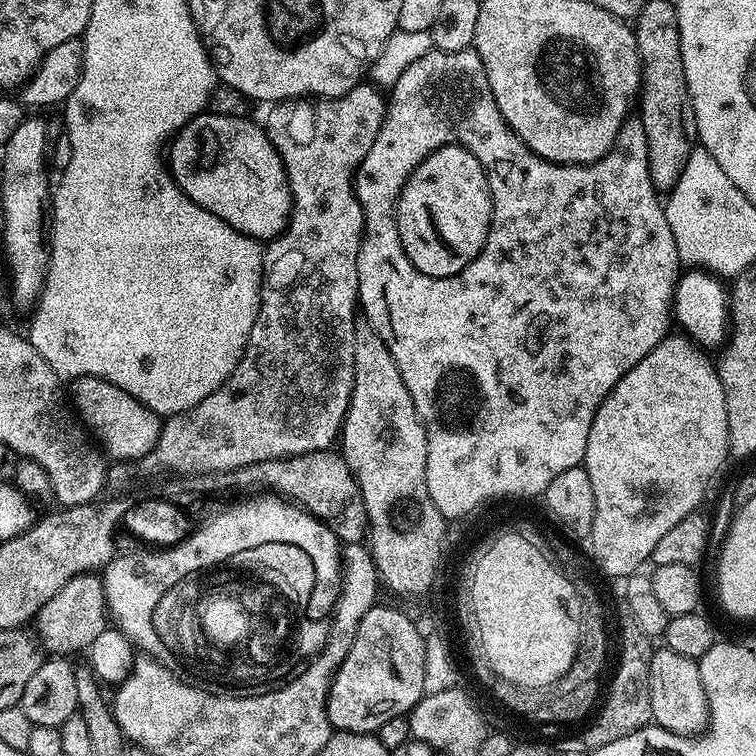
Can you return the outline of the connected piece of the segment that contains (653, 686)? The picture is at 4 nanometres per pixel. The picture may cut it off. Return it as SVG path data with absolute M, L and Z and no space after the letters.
M667 646L657 647L649 662L649 684L652 720L659 727L687 735L697 733L707 723L708 699L697 661Z

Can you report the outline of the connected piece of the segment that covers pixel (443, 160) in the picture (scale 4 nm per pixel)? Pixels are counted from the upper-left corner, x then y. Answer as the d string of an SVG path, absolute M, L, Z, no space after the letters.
M441 144L429 152L432 153L404 177L404 184L396 198L396 225L408 261L422 270L422 274L446 278L461 272L486 242L492 221L492 195L488 192L488 174L470 150L461 144Z

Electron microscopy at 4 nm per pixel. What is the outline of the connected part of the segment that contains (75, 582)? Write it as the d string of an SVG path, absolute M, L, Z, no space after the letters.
M85 574L70 578L70 582L66 582L66 586L62 586L62 590L58 590L58 594L54 594L54 598L46 602L46 606L42 606L42 610L34 618L35 624L39 647L45 653L72 654L68 652L91 649L94 638L98 638L98 634L102 634L106 627L106 605L101 577Z

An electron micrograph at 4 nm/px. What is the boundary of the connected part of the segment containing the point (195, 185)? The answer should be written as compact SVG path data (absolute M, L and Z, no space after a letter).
M211 110L201 112L172 137L166 152L166 164L172 173L172 179L196 203L197 209L210 210L210 214L234 226L234 230L254 240L271 242L288 227L292 214L292 191L288 185L288 175L267 131L261 125L259 128L252 118L219 116Z

